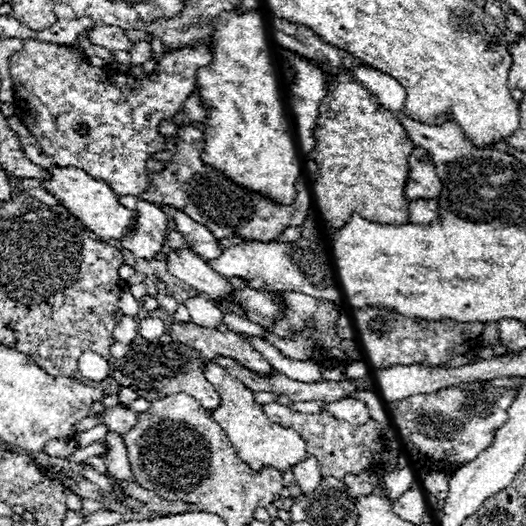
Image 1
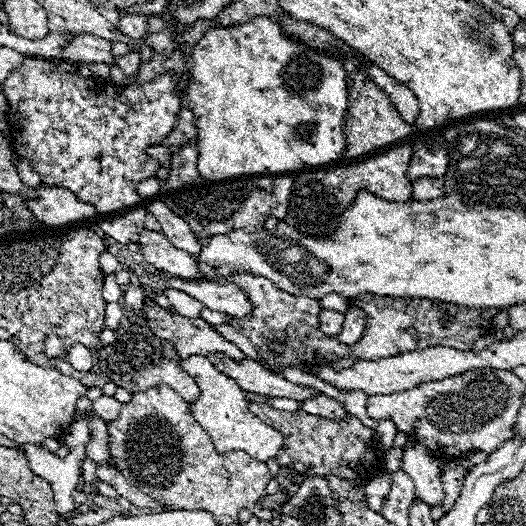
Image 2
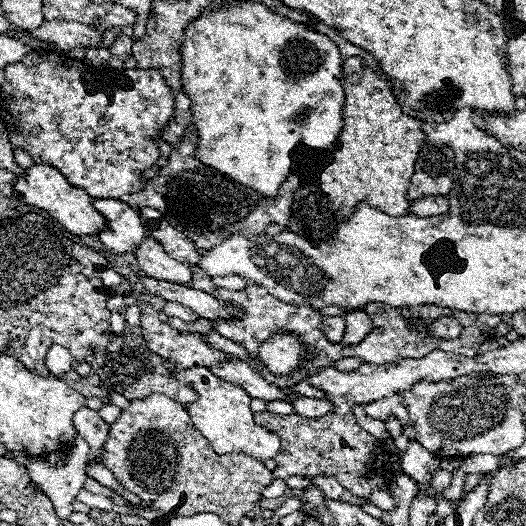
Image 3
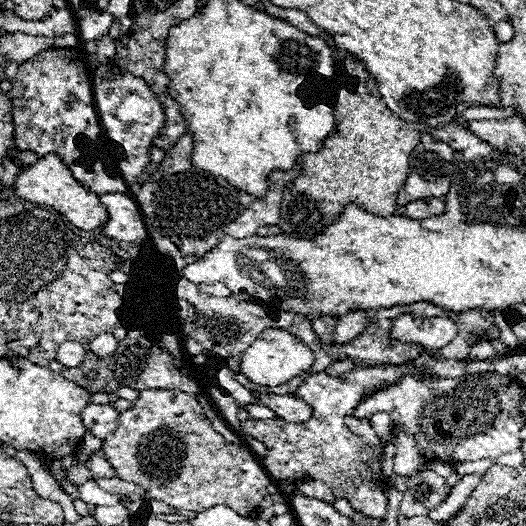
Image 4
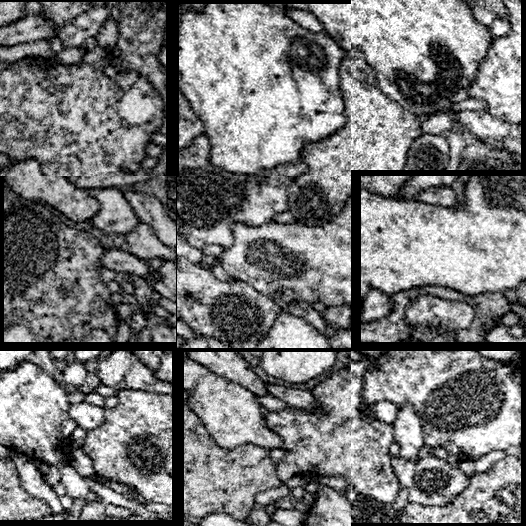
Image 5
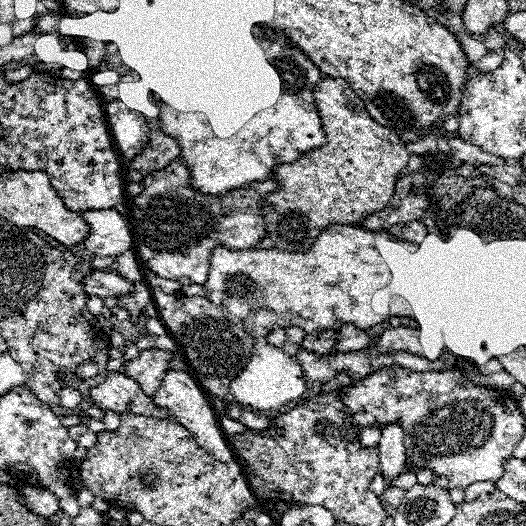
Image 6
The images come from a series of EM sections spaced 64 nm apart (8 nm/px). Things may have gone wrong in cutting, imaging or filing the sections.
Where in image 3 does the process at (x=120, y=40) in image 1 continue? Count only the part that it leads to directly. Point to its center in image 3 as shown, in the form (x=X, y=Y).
(x=67, y=34)

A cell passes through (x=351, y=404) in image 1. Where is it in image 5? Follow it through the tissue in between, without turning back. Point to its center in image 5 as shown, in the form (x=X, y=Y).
(x=300, y=400)

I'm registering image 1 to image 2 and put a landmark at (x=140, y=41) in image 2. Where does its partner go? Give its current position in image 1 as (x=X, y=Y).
(x=149, y=24)

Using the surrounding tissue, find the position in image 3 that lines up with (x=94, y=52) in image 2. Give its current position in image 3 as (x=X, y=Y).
(x=91, y=41)

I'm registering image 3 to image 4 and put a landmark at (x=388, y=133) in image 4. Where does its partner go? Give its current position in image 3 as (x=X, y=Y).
(x=394, y=130)

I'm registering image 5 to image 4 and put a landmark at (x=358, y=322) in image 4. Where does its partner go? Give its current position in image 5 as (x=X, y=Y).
(x=377, y=308)

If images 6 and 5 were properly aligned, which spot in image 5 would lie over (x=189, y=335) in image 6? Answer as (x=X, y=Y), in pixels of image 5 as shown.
(x=214, y=304)

